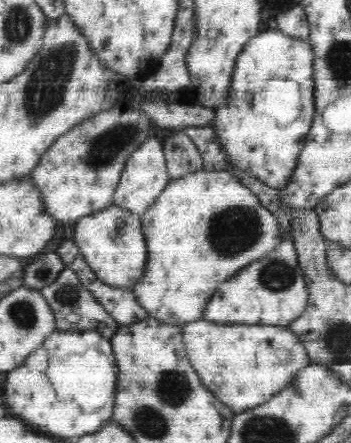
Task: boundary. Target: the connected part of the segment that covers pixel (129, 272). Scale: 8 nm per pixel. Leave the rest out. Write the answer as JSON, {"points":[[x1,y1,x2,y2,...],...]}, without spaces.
{"points":[[109,206,75,221,73,240,93,273,107,285,131,288,145,275,147,244,141,215,119,206]]}

